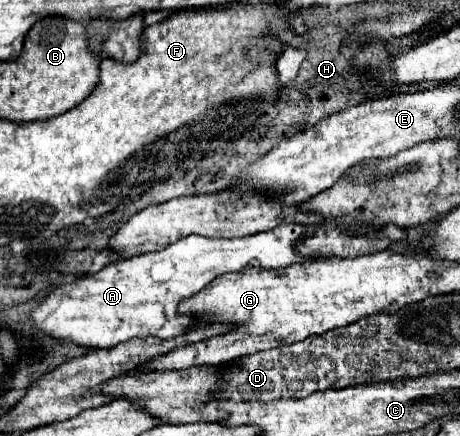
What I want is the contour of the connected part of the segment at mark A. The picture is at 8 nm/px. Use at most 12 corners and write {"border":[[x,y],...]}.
{"border":[[315,226],[185,236],[57,286],[33,324],[113,348],[197,328],[177,306],[247,266],[303,262]]}

